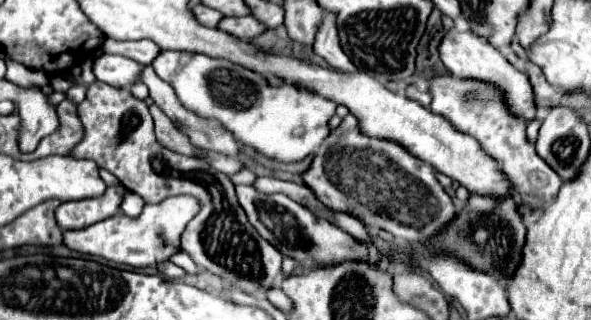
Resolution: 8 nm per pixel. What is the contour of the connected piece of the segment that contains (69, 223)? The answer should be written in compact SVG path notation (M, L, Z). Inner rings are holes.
M108 187L102 197L96 199L80 199L62 203L56 209L56 221L64 231L78 231L90 227L102 219L112 217L122 201L124 187Z

